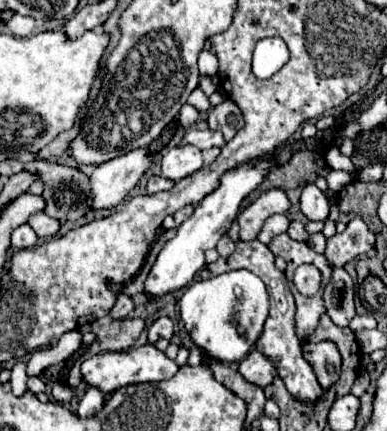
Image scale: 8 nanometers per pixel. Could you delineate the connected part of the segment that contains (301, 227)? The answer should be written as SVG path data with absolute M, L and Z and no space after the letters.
M291 221L289 229L287 229L287 235L295 241L307 241L307 233L305 233L305 225L299 221Z

